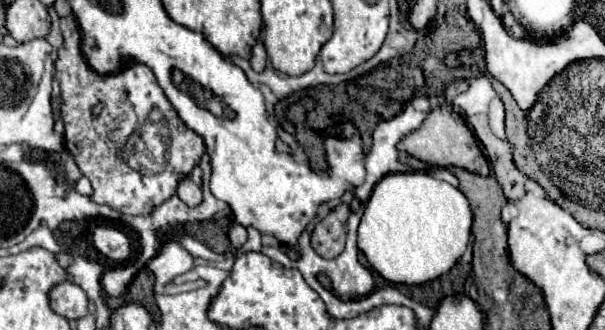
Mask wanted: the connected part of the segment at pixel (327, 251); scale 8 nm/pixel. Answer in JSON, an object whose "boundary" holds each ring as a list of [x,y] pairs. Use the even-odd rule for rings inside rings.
{"boundary":[[[340,203],[336,205],[328,217],[324,217],[312,231],[312,247],[314,251],[324,259],[334,259],[342,253],[348,233],[348,217],[350,217],[350,205]]]}

